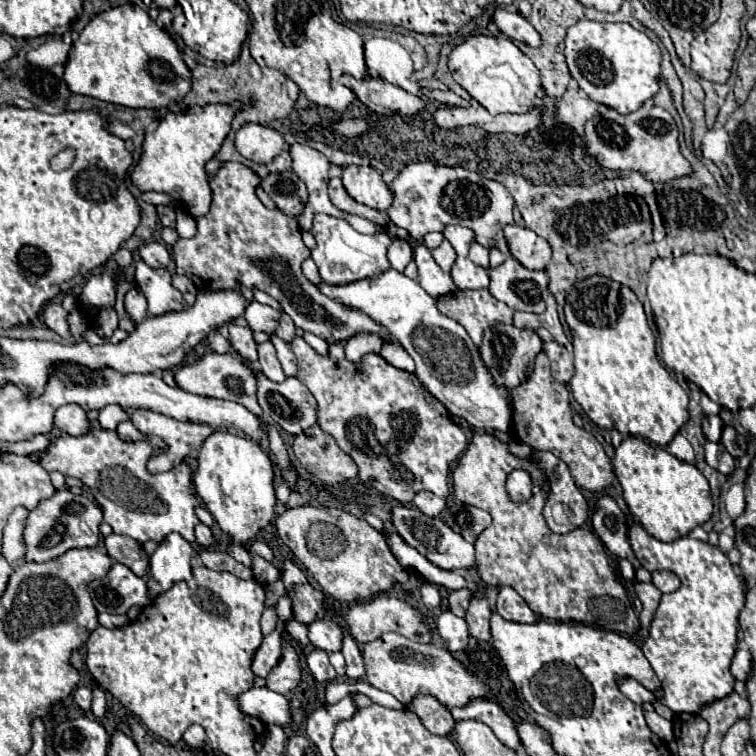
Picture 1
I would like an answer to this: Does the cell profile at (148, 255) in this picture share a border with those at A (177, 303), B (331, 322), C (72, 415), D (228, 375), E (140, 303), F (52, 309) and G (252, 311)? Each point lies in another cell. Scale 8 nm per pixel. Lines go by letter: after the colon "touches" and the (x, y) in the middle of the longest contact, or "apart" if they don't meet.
A: touches (150, 266)
B: touches (172, 256)
C: apart
D: apart
E: apart
F: apart
G: apart

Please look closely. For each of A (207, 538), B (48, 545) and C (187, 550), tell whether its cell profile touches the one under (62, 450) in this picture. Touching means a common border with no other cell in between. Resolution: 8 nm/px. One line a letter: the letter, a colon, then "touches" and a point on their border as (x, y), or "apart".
A: touches (194, 532)
B: touches (97, 504)
C: touches (180, 535)

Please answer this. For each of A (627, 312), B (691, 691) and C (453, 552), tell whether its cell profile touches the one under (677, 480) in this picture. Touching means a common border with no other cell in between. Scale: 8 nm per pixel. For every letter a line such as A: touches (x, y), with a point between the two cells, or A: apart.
A: touches (646, 439)
B: touches (653, 535)
C: apart

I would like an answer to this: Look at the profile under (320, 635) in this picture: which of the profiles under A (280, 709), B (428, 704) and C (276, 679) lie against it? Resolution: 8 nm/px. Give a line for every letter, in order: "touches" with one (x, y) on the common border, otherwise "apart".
A: apart
B: apart
C: apart

